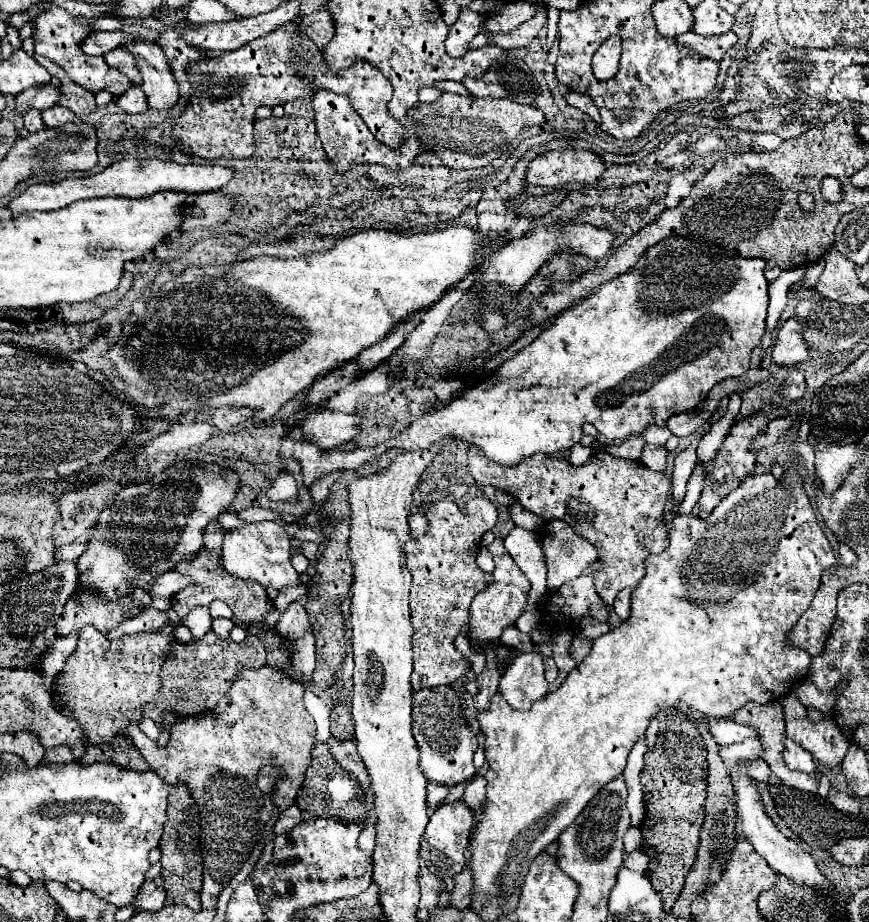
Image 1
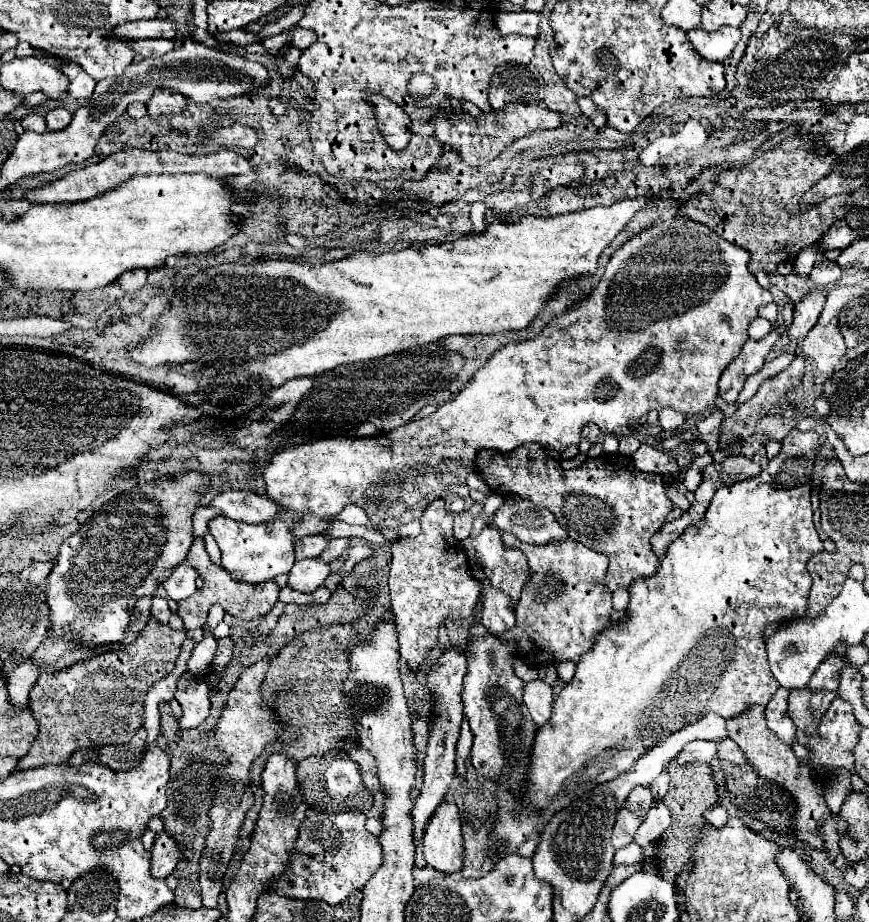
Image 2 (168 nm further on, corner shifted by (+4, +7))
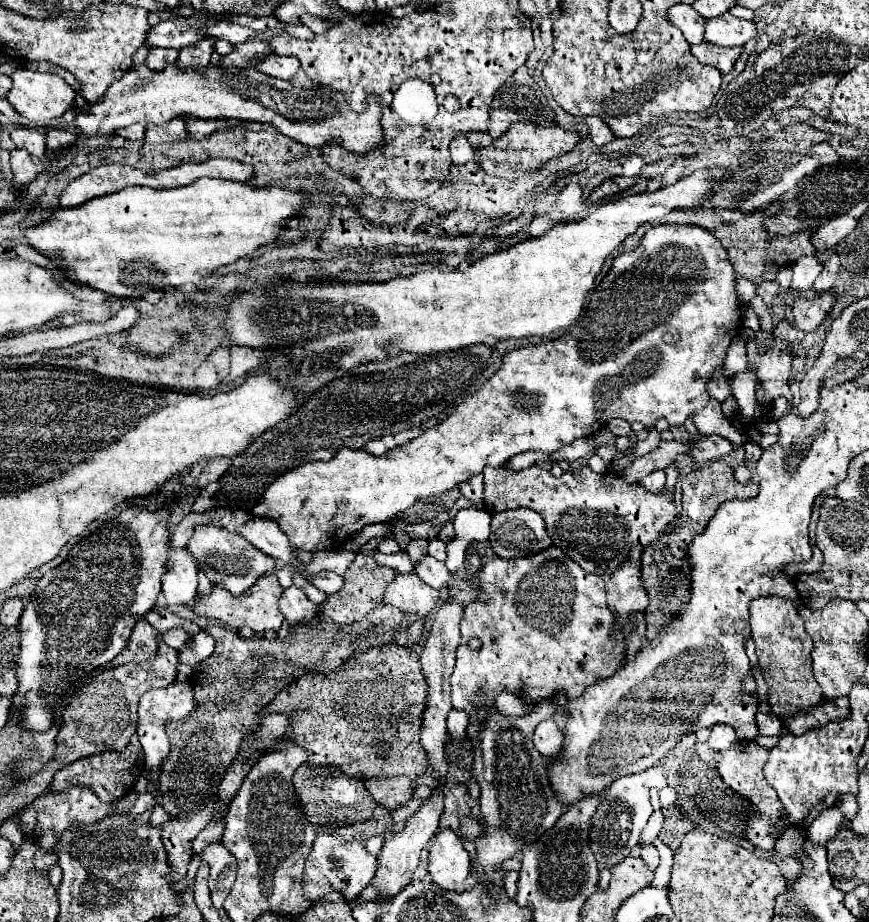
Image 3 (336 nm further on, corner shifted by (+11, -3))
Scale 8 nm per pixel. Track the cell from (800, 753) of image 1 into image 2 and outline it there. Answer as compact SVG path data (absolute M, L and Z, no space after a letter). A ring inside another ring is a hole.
M778 688L772 700L766 706L766 720L768 728L786 744L792 746L796 742L796 726L792 726L792 720L788 718L786 712L786 700L788 700L788 690Z

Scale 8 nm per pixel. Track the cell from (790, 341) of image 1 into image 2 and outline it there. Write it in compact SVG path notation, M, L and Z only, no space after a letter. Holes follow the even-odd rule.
M812 290L800 304L796 304L794 308L794 320L788 326L788 338L792 342L802 342L806 338L806 334L814 328L822 306L824 306L824 298L826 294L820 290Z

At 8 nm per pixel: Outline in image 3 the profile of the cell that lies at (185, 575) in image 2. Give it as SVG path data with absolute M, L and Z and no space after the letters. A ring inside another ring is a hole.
M187 548L181 550L169 550L169 558L165 562L167 572L163 576L163 596L167 598L167 604L191 604L197 594L197 568L193 564L193 556L189 556Z

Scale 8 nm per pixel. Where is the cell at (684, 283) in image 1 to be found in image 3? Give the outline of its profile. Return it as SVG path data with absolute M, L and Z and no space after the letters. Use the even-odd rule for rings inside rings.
M661 224L661 226L649 228L647 234L643 236L641 244L633 252L619 254L613 260L613 268L605 274L605 278L601 280L601 284L591 294L591 300L589 300L589 304L585 308L585 314L583 314L583 318L579 318L575 336L559 336L559 338L549 340L549 342L539 342L539 344L531 344L531 346L523 346L523 348L517 348L517 350L511 350L509 354L505 354L501 368L473 396L469 396L467 400L463 400L447 420L443 420L441 424L437 424L431 430L423 432L419 438L413 438L407 444L389 450L383 456L373 456L373 454L367 454L363 450L341 448L329 462L309 462L309 464L303 464L299 468L289 470L287 474L283 474L281 478L277 478L267 488L267 492L263 494L263 498L259 500L259 504L253 506L251 514L259 516L259 518L275 520L279 524L281 532L289 538L291 544L305 546L305 550L309 550L309 552L339 550L339 546L343 546L349 536L353 536L355 532L363 530L365 526L377 524L377 522L385 522L389 518L395 518L399 512L411 508L417 500L441 494L445 490L451 490L451 488L459 486L461 482L469 480L471 476L481 474L481 470L485 466L501 468L511 456L527 452L527 450L539 450L539 452L545 452L545 454L553 454L561 446L571 444L575 438L591 436L593 432L597 432L601 426L605 426L613 418L621 418L621 420L629 420L629 422L641 422L647 430L655 432L655 422L659 418L665 418L671 426L683 426L685 418L691 416L691 414L695 414L693 420L695 420L695 424L697 424L699 430L705 430L705 434L719 434L719 436L727 438L735 448L741 448L745 444L745 436L739 434L729 424L729 420L721 412L721 404L717 404L715 400L711 400L711 396L707 394L707 388L705 388L705 384L709 382L709 376L713 376L713 372L717 368L721 368L721 364L725 360L725 352L727 352L731 340L739 334L739 326L741 326L741 318L743 318L743 310L741 308L743 308L743 304L739 304L739 298L735 294L735 270L733 270L731 262L727 260L727 250L721 246L721 242L709 230L699 228L699 226L687 226L687 224ZM617 378L649 378L649 380L645 380L645 384L619 386L619 390L617 390Z

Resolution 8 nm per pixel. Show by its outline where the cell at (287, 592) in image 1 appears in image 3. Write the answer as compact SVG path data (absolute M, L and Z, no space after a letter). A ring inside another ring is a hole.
M323 570L319 572L317 576L313 576L311 584L319 590L323 590L325 594L335 594L343 588L343 576L335 574L335 572L329 572L329 570Z

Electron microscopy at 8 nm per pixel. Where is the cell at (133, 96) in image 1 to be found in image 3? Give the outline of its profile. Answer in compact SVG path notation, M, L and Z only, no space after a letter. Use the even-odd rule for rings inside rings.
M131 124L129 128L117 128L117 136L125 140L143 140L145 136L145 124Z

